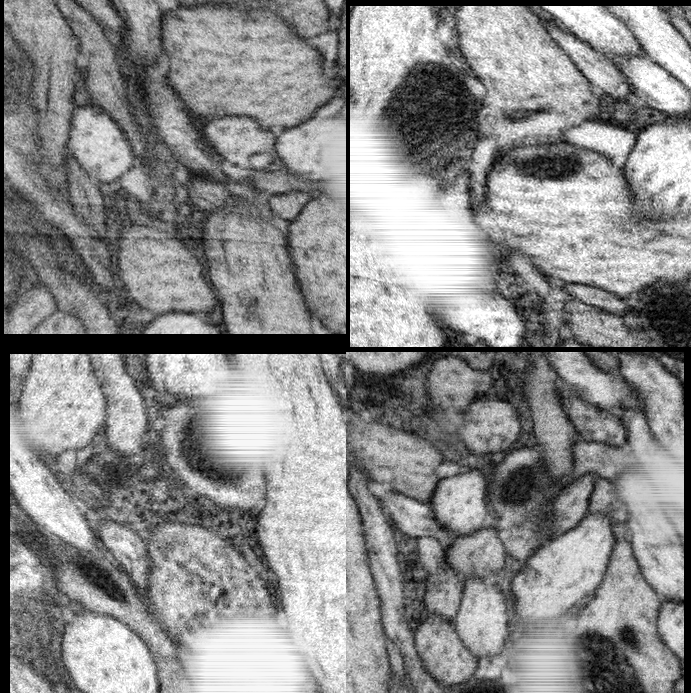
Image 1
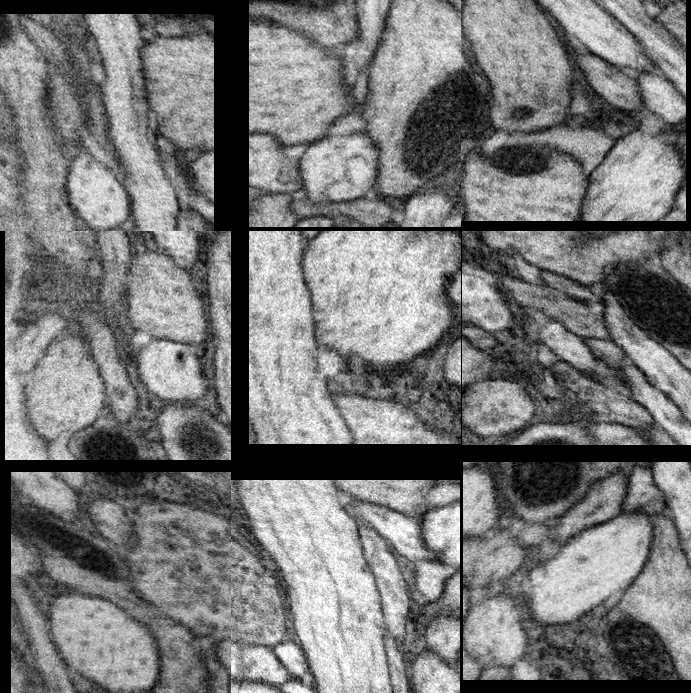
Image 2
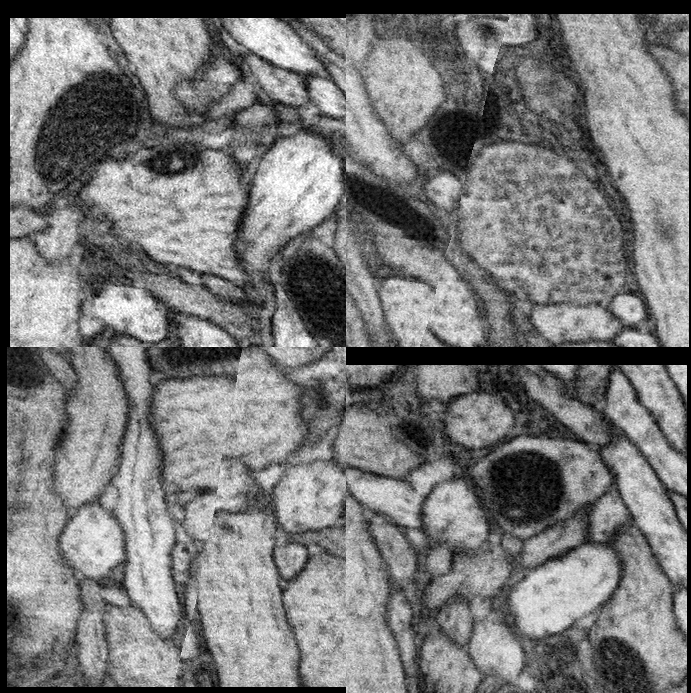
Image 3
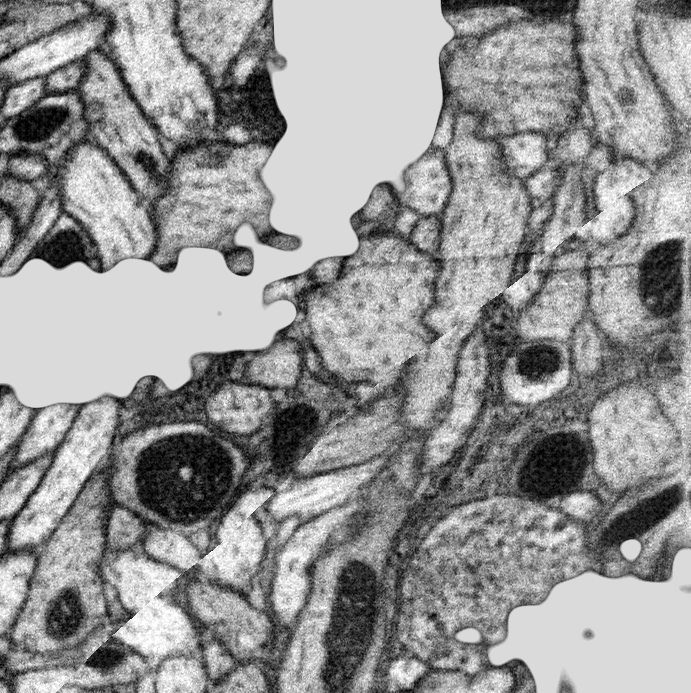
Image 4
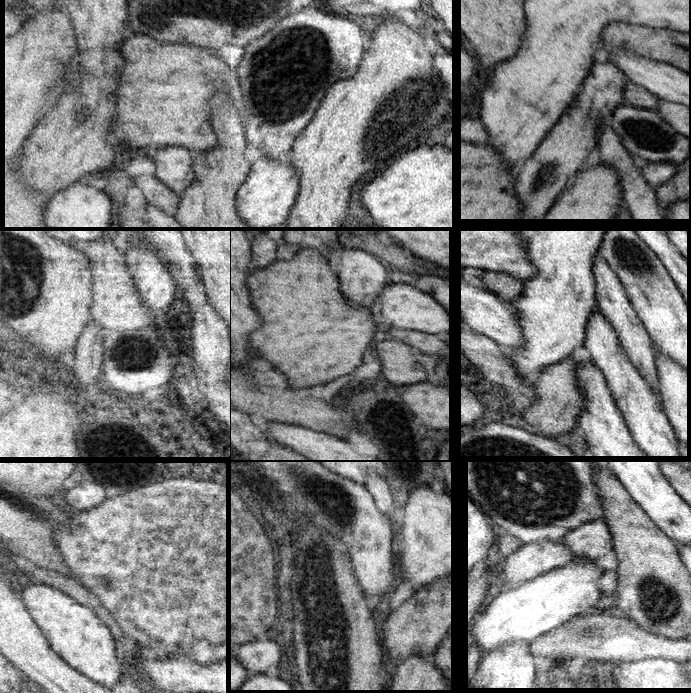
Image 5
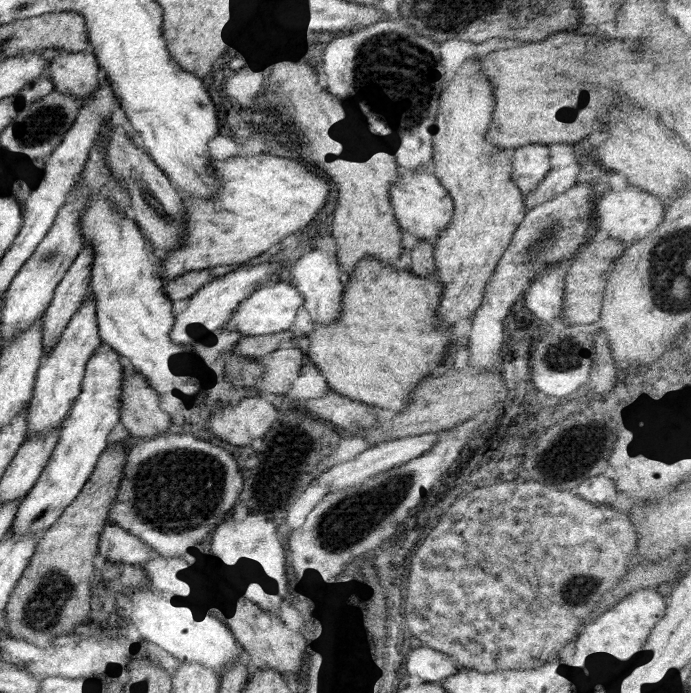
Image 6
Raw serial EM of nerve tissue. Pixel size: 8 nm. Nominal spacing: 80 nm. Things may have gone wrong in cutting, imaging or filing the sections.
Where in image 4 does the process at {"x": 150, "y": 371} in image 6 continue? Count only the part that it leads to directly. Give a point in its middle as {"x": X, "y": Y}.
{"x": 91, "y": 190}

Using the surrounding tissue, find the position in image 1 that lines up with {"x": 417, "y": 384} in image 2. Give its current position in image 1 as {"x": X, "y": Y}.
{"x": 396, "y": 404}

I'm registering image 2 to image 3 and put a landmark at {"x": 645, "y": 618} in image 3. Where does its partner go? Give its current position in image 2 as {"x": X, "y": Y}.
{"x": 666, "y": 601}

